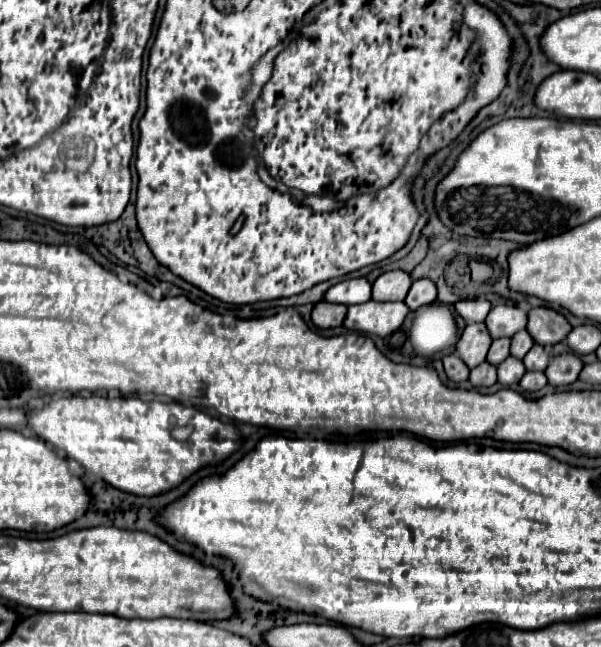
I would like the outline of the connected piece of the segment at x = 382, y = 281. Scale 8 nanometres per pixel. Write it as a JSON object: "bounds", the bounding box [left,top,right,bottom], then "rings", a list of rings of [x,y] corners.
{"bounds":[372,271,412,301],"rings":[[[386,271],[372,283],[374,301],[404,301],[412,279],[404,271]]]}

